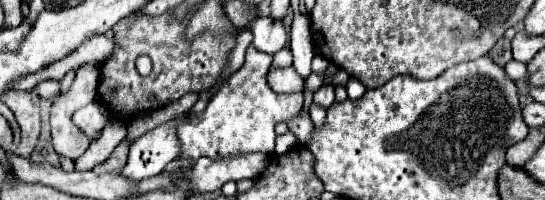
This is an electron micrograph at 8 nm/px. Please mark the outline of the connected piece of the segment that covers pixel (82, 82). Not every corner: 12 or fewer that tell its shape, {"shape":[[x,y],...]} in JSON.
{"shape":[[99,62],[81,66],[51,106],[53,148],[69,160],[91,140],[73,124],[95,102]]}

